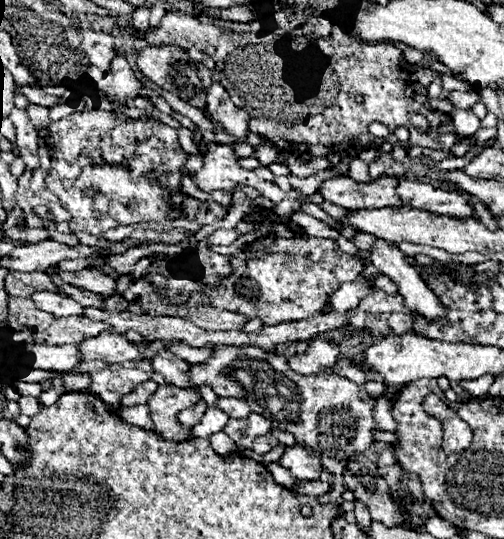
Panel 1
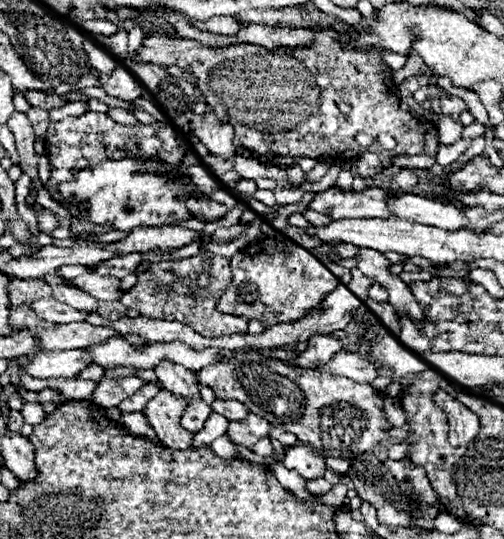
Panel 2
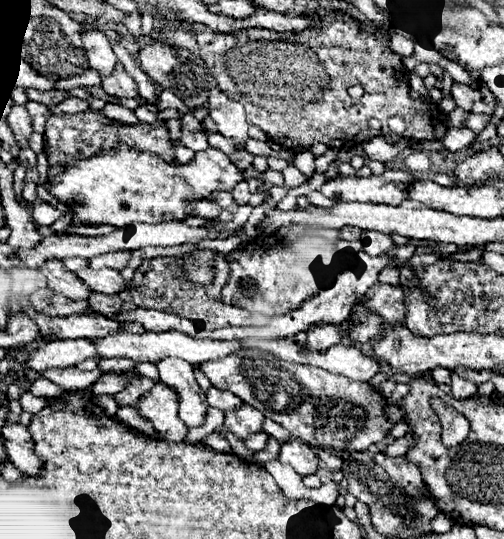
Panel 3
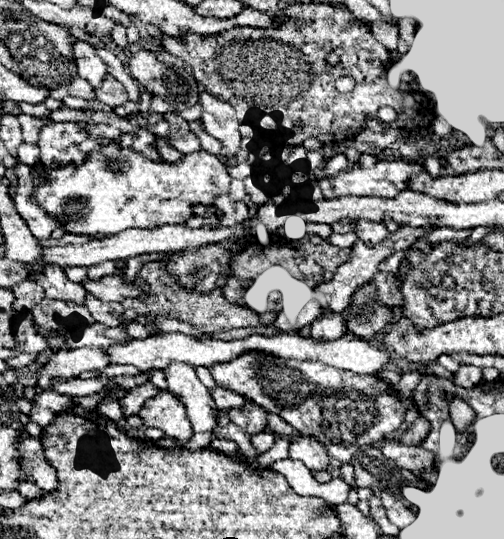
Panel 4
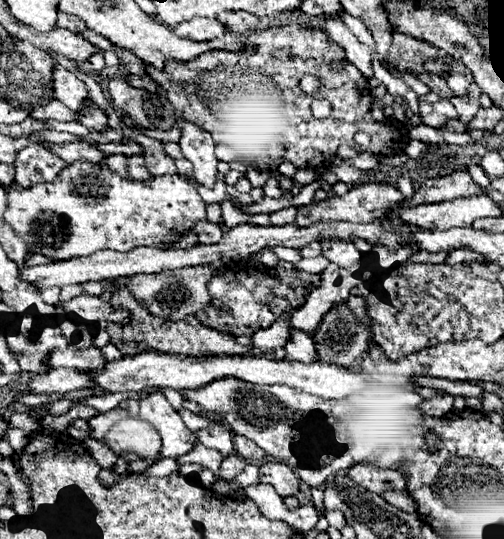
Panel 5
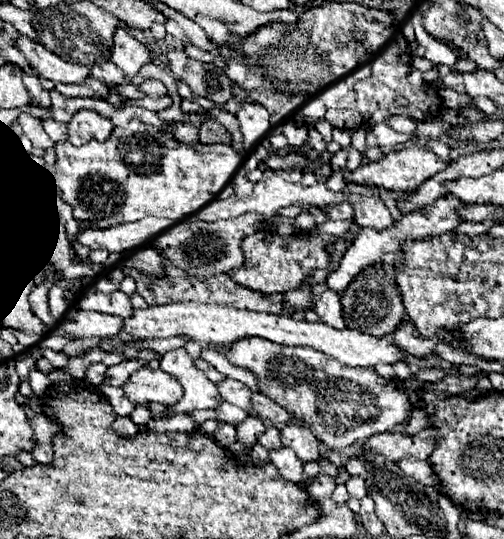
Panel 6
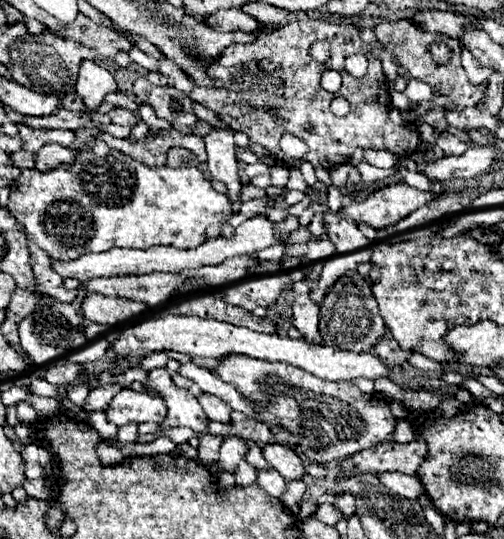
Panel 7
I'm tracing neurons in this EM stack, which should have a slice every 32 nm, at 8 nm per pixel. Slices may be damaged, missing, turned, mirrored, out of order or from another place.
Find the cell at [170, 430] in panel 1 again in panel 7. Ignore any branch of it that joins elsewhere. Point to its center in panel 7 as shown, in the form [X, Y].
[127, 406]

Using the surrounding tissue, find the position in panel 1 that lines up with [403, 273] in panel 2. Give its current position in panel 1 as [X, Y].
[416, 263]

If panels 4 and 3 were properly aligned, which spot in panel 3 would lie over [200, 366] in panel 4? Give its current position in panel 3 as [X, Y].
[195, 364]

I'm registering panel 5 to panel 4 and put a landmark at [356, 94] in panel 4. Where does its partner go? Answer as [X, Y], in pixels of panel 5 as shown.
[331, 119]

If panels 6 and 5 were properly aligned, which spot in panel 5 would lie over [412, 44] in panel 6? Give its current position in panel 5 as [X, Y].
[371, 82]

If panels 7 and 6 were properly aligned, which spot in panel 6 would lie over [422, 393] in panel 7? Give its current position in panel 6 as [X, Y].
[441, 382]

